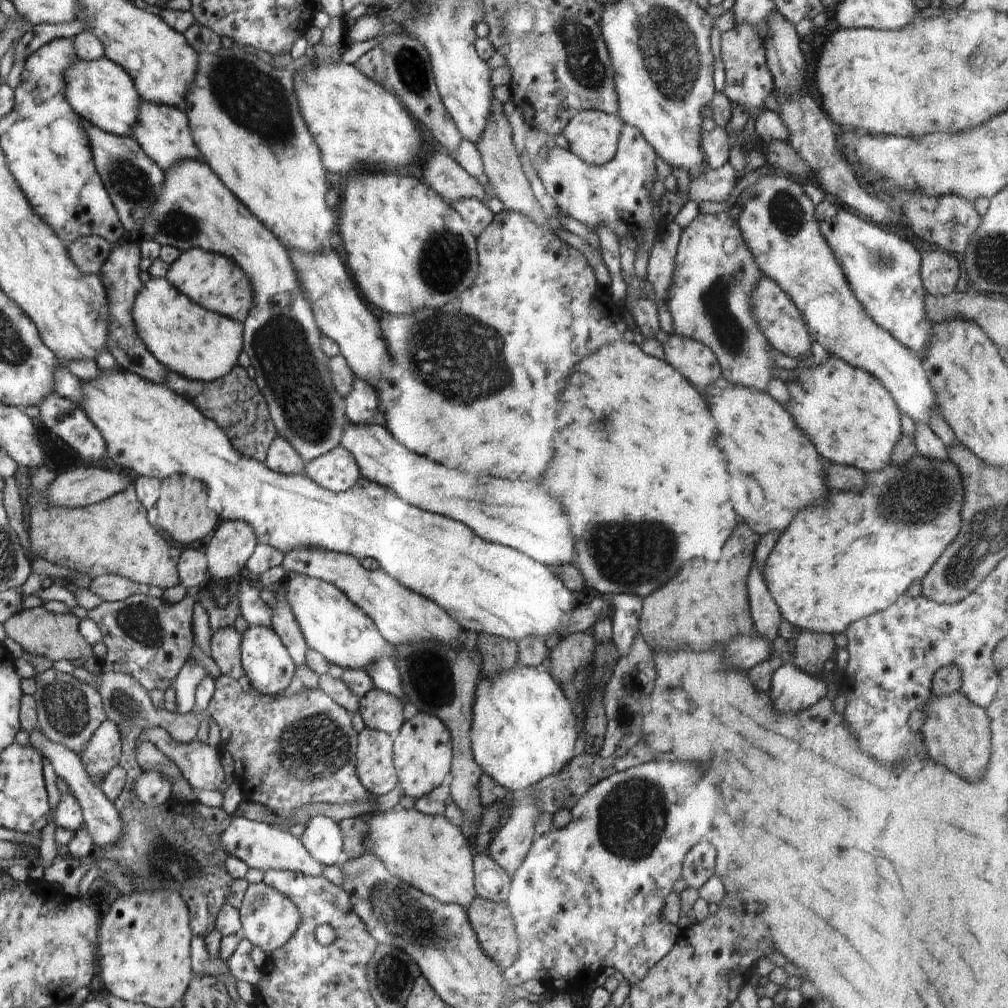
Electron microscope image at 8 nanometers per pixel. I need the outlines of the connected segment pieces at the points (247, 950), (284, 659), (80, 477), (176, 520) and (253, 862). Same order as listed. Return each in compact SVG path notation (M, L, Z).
M240 938L236 950L225 963L227 964L227 970L236 981L245 980L256 987L257 984L260 984L262 973L261 969L256 967L254 961L252 961L252 949L253 944L248 939Z
M252 625L241 634L241 663L251 687L265 698L288 691L297 669L287 648L272 627Z
M80 465L69 471L56 473L54 480L45 491L43 501L53 507L87 507L88 505L110 499L111 496L124 492L130 486L130 480L126 473L113 472L109 469L98 468L91 465Z
M170 475L160 483L160 494L156 501L159 517L157 524L166 534L169 534L182 544L190 544L204 538L212 532L219 522L219 516L212 512L207 505L208 488L201 480L190 479L186 475Z
M242 815L231 817L230 824L221 834L220 842L229 855L242 860L248 868L259 868L263 871L266 869L285 870L320 877L325 867L312 858L302 841L290 834L288 830L262 821L253 821Z

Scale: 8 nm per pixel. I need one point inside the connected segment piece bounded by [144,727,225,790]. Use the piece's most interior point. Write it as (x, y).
(200, 764)

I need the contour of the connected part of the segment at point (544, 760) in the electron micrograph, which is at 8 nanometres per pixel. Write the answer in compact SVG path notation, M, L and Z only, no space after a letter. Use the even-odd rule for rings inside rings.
M517 662L512 668L489 677L481 676L477 680L469 734L472 752L483 774L487 774L514 794L532 785L542 784L547 776L552 775L555 778L574 758L574 744L578 737L576 716L559 685L548 669L522 668Z

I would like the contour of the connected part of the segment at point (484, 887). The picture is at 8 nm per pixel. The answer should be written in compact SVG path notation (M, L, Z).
M473 855L473 877L478 897L492 902L507 900L511 887L511 874L488 855Z

